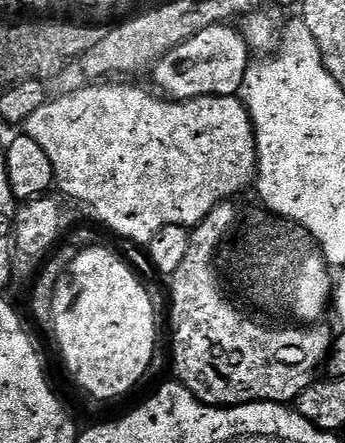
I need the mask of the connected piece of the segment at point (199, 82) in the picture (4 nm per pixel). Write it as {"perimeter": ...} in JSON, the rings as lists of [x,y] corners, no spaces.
{"perimeter":[[[229,23],[213,24],[200,34],[176,46],[152,69],[154,80],[167,97],[176,100],[195,100],[205,96],[238,96],[242,90],[244,74],[252,63],[252,49],[245,36]]]}

